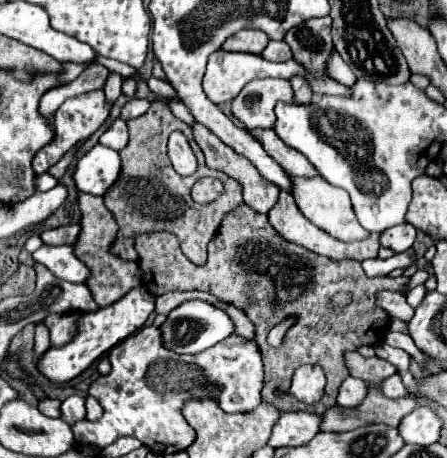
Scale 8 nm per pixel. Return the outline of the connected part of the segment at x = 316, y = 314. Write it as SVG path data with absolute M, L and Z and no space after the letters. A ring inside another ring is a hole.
M246 203L232 209L222 219L214 239L208 245L208 261L202 267L196 267L194 263L190 263L190 259L186 259L186 255L182 255L178 239L172 233L151 232L136 235L134 237L134 247L136 247L138 255L140 255L142 283L152 295L162 295L162 293L168 293L168 291L192 291L192 289L198 289L198 291L208 291L214 297L218 297L220 301L226 301L226 303L230 303L230 305L244 311L244 315L256 327L256 345L258 345L258 349L262 353L262 361L264 361L262 401L272 403L278 411L306 411L306 413L322 415L326 409L330 409L336 403L338 387L348 377L348 369L344 365L344 353L346 351L356 351L360 345L378 343L382 339L382 331L386 331L386 311L382 311L380 307L374 305L374 293L380 291L380 289L402 291L402 287L408 281L406 277L396 277L396 279L392 279L392 277L374 277L374 279L370 279L370 277L366 277L366 273L362 271L358 261L332 261L332 259L324 259L322 255L314 255L312 251L306 251L304 247L296 247L294 243L288 243L286 239L282 239L270 227L266 215L256 213ZM340 289L352 291L354 301L340 313L328 313L326 303L328 303L330 295L340 291ZM286 317L294 317L294 323L290 325L288 333L284 335L282 345L280 347L268 345L266 337L268 337L270 329L276 327L278 323L282 323ZM304 363L320 365L324 369L324 373L326 373L326 379L328 379L328 387L324 389L324 397L316 405L300 403L294 395L288 393L290 379L292 379L294 371ZM278 387L282 387L286 391L284 397L276 397Z

